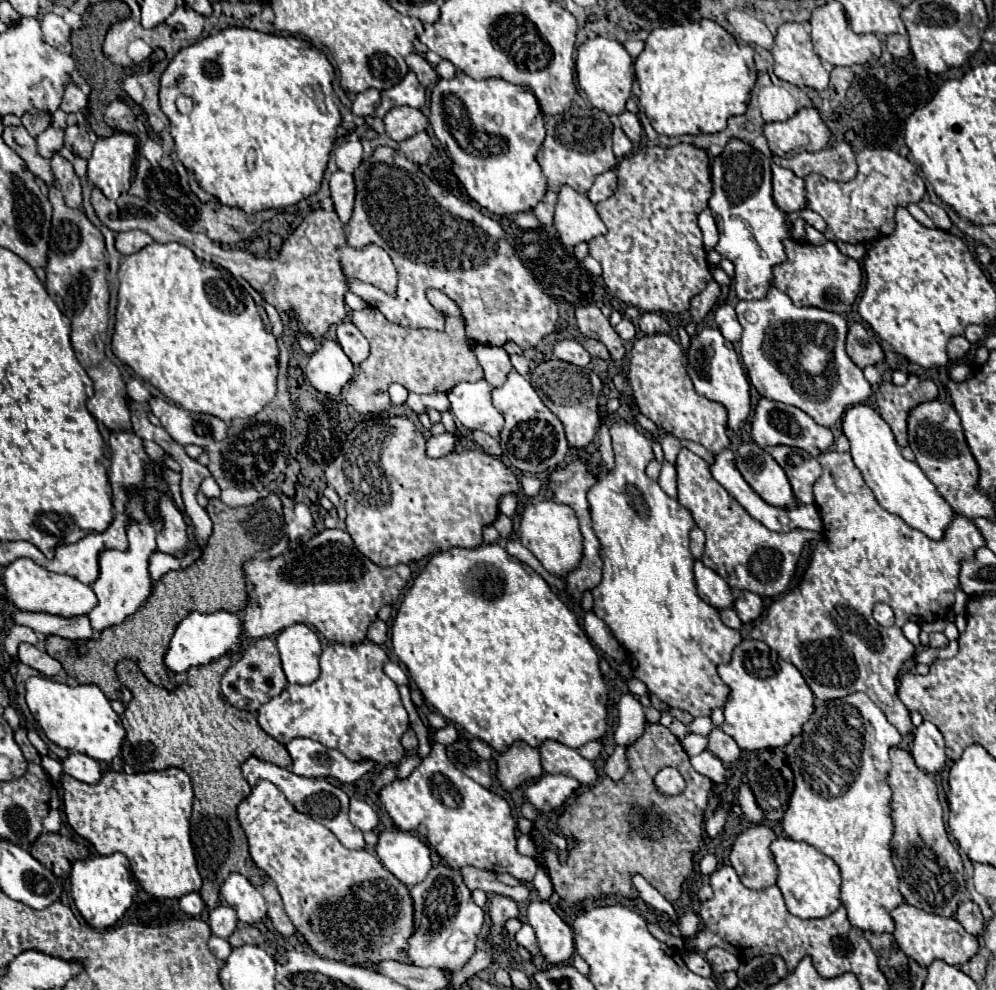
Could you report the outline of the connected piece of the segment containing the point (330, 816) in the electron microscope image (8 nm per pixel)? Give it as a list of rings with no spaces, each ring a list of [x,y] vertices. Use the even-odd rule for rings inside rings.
[[[258,758],[246,760],[246,762],[242,764],[242,774],[244,774],[244,778],[248,780],[250,786],[254,786],[258,778],[264,778],[264,780],[270,780],[272,784],[276,784],[276,786],[284,792],[284,796],[288,798],[288,802],[290,802],[296,810],[308,814],[310,818],[314,818],[316,822],[320,822],[320,824],[324,824],[328,830],[332,830],[332,834],[334,834],[346,848],[362,850],[362,848],[366,846],[362,832],[348,820],[348,796],[346,796],[340,788],[336,788],[334,784],[326,782],[324,778],[302,778],[302,776],[292,774],[292,772],[286,770],[286,768],[280,768],[280,766],[276,766],[276,764],[270,764],[270,762],[264,762],[264,760],[258,760]]]

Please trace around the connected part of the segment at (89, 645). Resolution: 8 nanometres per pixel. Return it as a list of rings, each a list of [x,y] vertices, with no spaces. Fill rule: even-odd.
[[[268,494],[250,506],[230,508],[220,498],[210,498],[206,512],[214,522],[214,532],[200,556],[200,564],[194,562],[184,570],[166,572],[154,584],[150,598],[122,624],[104,628],[98,640],[66,640],[60,636],[46,638],[46,652],[52,658],[60,660],[64,670],[80,684],[96,684],[109,700],[120,700],[122,704],[128,704],[132,694],[118,680],[115,666],[122,658],[132,658],[150,682],[166,690],[174,690],[174,672],[166,668],[164,652],[168,650],[168,640],[172,638],[176,624],[184,620],[184,616],[188,616],[192,610],[198,610],[202,614],[220,610],[238,614],[246,606],[248,592],[242,574],[242,562],[258,556],[258,552],[268,550],[274,542],[280,540],[284,526],[282,502],[276,494]]]

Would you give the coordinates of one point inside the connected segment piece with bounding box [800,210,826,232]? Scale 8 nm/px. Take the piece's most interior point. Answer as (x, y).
(811, 217)

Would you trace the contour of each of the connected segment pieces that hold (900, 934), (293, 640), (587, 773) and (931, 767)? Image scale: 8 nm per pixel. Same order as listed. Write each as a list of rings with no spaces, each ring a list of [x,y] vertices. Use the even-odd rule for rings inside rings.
[[[904,902],[892,910],[892,920],[896,924],[894,938],[896,938],[898,946],[908,956],[912,956],[918,964],[930,966],[934,960],[942,958],[952,966],[960,966],[960,964],[968,962],[972,956],[976,956],[976,952],[978,952],[976,936],[966,932],[954,916],[946,918],[946,916],[938,916],[938,914],[928,914],[920,908]]]
[[[292,624],[278,634],[276,646],[290,684],[312,684],[318,678],[322,648],[314,630],[304,624]]]
[[[546,740],[540,744],[540,756],[544,772],[564,772],[568,776],[574,776],[580,784],[596,782],[596,770],[592,762],[582,758],[574,748],[568,748],[556,740]]]
[[[922,722],[916,728],[910,754],[912,754],[914,762],[918,764],[918,768],[928,774],[936,774],[944,768],[944,764],[946,764],[944,738],[932,722]]]

